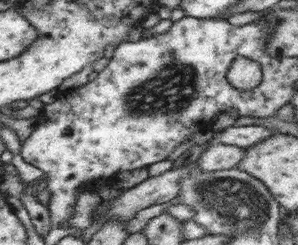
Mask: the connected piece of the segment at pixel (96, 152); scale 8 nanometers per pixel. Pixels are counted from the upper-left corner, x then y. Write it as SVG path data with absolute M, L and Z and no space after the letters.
M184 16L172 23L166 32L117 44L112 56L97 68L96 78L65 97L43 104L35 117L32 133L20 142L20 156L25 163L47 175L45 189L49 199L46 207L51 225L65 227L63 221L71 217L75 195L83 183L165 160L177 145L189 141L191 135L199 131L199 121L207 123L219 111L236 109L239 117L273 116L277 109L259 109L261 105L255 107L255 103L245 103L241 90L227 89L226 80L227 68L236 57L246 57L260 66L269 63L271 57L265 51L265 45L270 33L272 27L261 20L236 27L219 18L201 20Z

